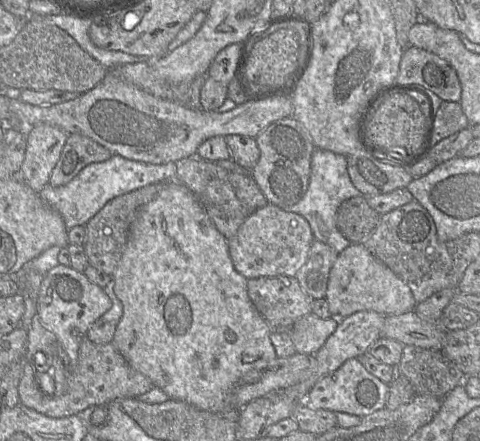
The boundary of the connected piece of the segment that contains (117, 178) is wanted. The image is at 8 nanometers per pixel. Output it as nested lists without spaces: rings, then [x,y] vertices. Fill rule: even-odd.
[[[113,154],[106,161],[88,164],[66,185],[53,187],[50,183],[46,184],[39,195],[46,205],[62,216],[66,228],[70,230],[77,225],[85,226],[108,201],[117,196],[150,184],[175,180],[176,169],[175,162],[148,164]]]

